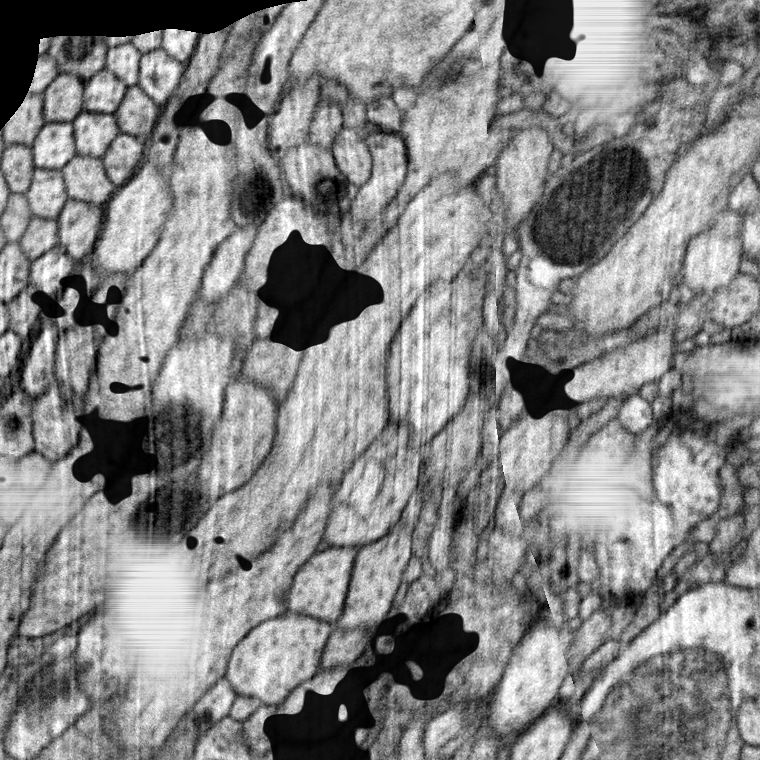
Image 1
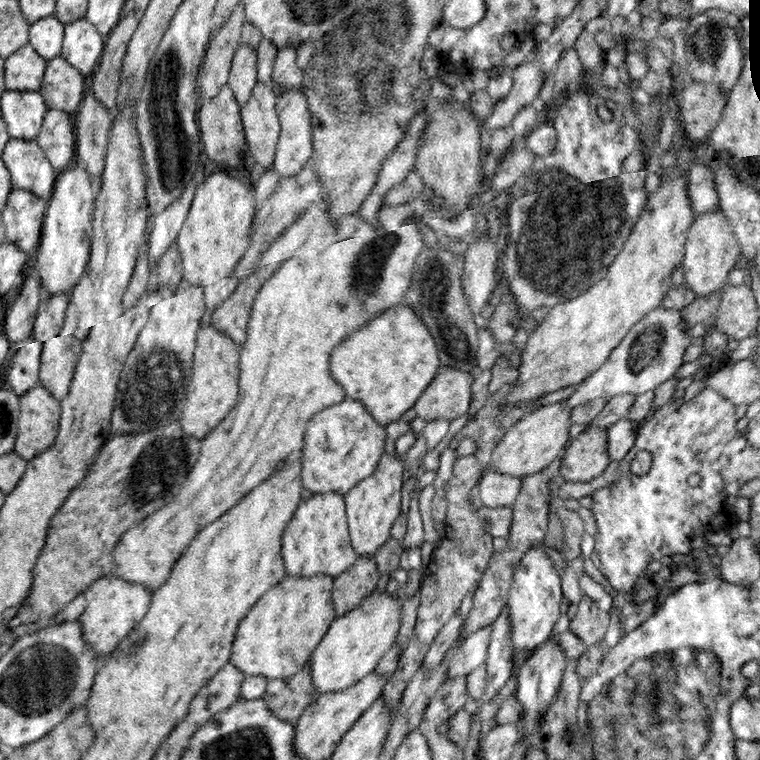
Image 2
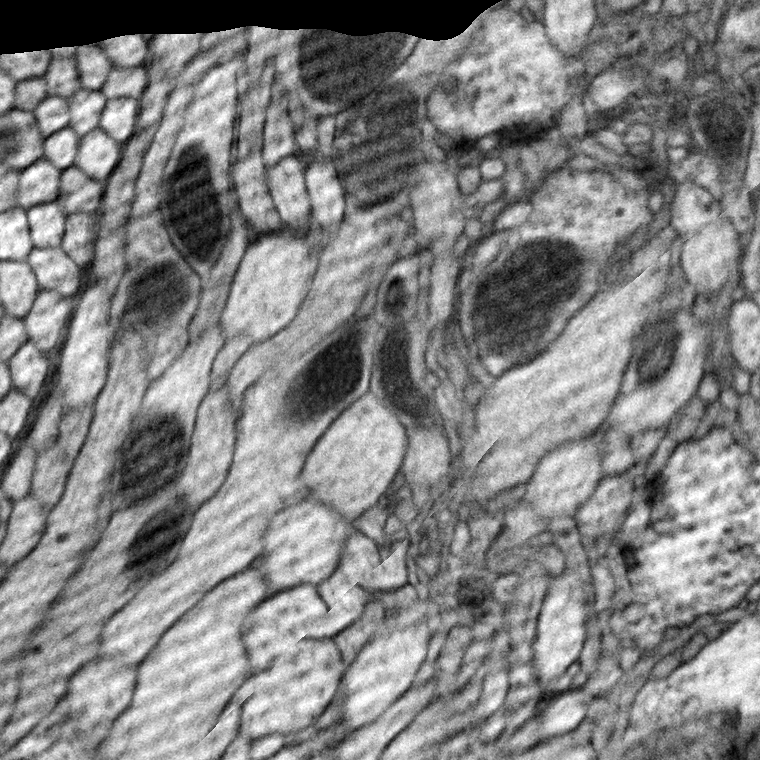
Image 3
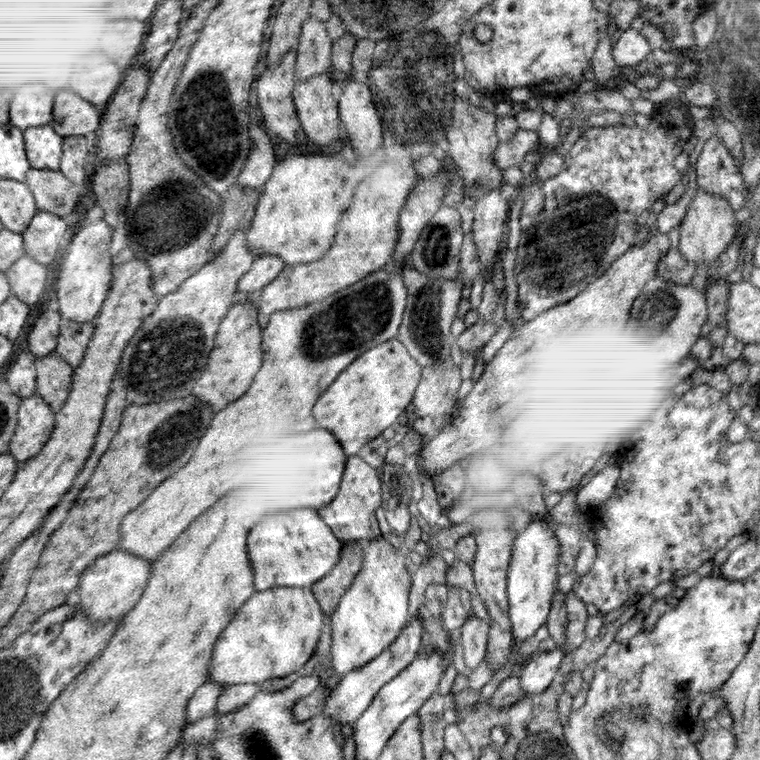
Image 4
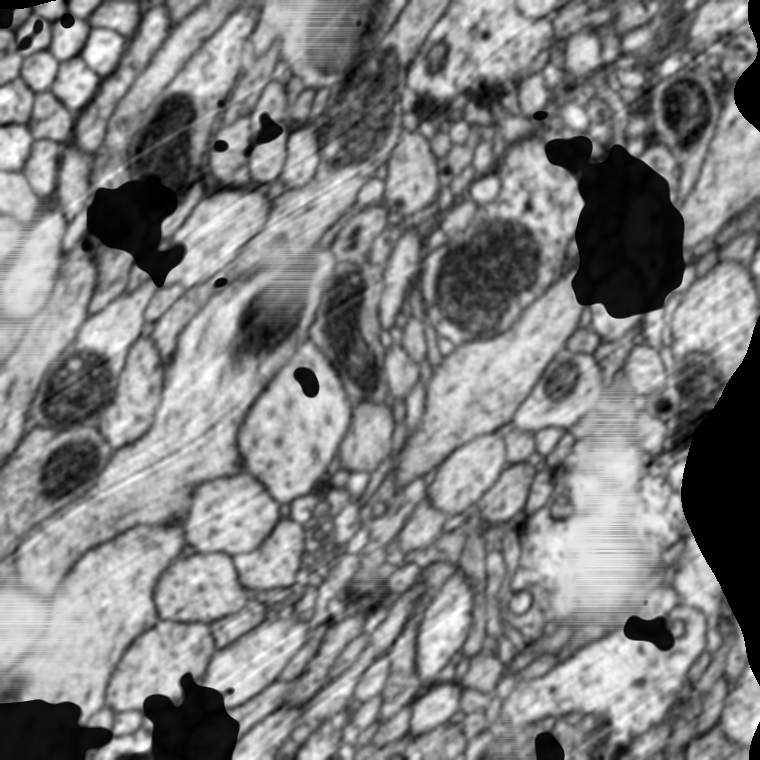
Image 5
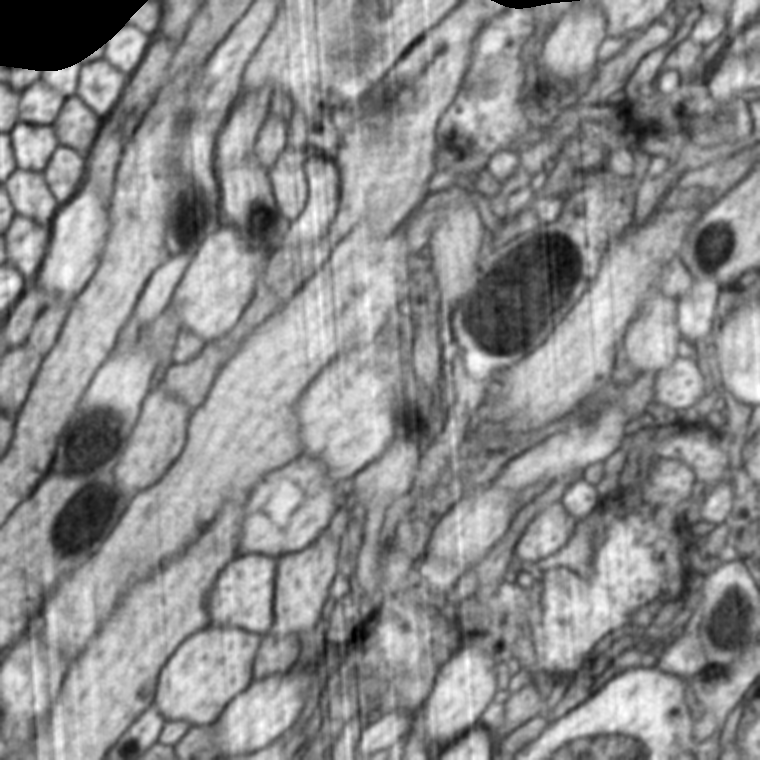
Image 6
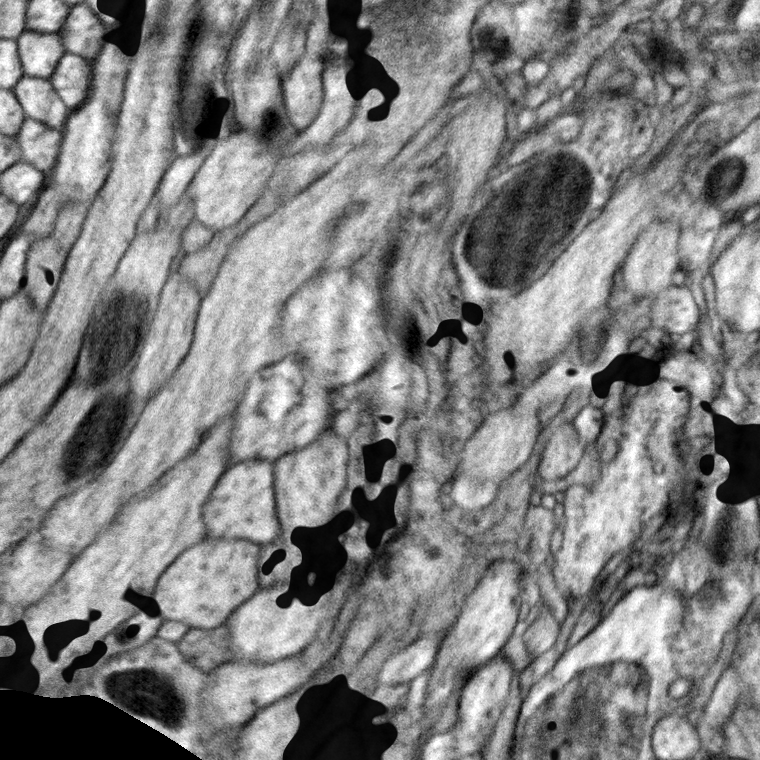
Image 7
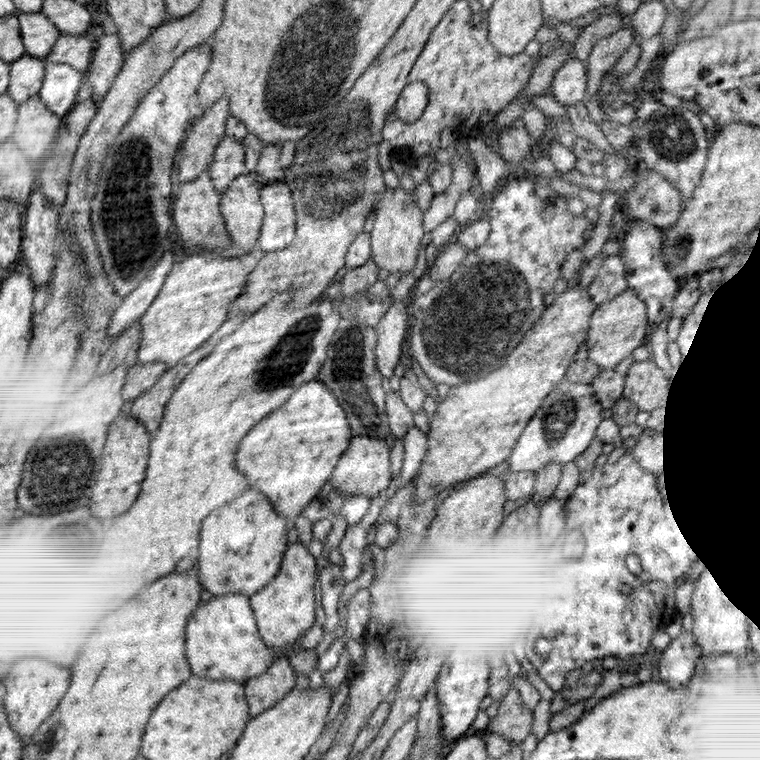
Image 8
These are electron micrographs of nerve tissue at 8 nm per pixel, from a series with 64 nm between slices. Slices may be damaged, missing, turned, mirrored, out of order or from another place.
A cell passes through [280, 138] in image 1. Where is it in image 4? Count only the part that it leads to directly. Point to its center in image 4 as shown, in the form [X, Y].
[296, 11]

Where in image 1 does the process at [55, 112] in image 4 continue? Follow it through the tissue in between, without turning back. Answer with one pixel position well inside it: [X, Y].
[139, 114]

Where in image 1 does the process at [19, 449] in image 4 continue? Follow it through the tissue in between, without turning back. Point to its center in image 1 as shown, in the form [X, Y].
[57, 418]

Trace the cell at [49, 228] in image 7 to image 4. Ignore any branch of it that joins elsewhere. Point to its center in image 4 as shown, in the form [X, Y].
[44, 337]

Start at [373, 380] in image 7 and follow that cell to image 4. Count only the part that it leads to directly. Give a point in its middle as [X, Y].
[436, 396]

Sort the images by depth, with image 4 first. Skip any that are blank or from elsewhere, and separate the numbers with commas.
4, 3, 5, 8, 2, 7, 6, 1

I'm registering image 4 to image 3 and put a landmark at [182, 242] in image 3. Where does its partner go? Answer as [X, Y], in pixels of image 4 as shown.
[197, 161]

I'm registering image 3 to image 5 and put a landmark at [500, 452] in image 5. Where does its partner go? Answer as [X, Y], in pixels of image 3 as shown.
[592, 466]

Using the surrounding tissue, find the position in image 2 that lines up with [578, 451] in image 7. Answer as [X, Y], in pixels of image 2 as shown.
[606, 461]

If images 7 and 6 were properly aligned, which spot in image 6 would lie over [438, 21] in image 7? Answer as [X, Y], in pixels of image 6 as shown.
[404, 120]

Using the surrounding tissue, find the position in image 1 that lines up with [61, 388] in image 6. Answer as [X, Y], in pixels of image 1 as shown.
[126, 376]

